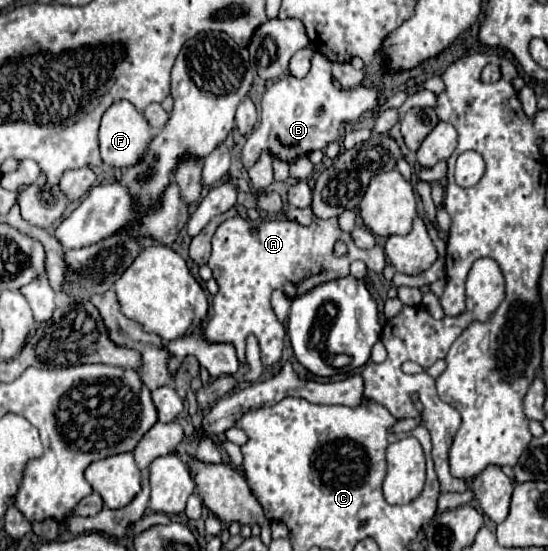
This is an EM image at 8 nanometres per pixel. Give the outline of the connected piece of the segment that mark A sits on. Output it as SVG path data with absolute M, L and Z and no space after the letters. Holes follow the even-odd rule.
M242 217L224 221L212 237L212 255L208 267L220 285L220 293L212 301L212 319L204 327L204 337L210 343L232 343L240 363L246 363L246 337L254 335L260 343L264 369L270 371L282 357L284 349L284 327L276 319L270 297L272 291L282 291L288 299L306 295L314 287L348 277L352 259L362 259L370 271L382 273L386 259L382 247L360 249L354 245L350 233L338 227L338 217L314 219L308 227L288 221L274 219L252 223ZM342 239L348 245L348 255L334 257L332 247Z

